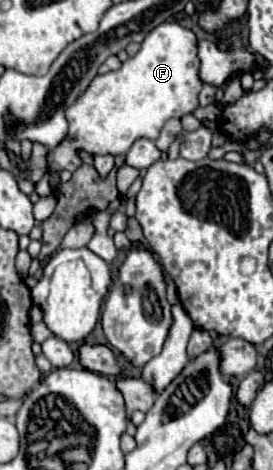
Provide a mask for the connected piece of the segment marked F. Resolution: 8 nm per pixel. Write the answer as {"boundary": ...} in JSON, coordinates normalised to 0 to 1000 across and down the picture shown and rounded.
{"boundary":[[[619,45],[568,57],[524,83],[502,117],[465,126],[443,147],[355,160],[326,189],[245,232],[253,287],[216,313],[179,321],[179,360],[275,364],[297,351],[282,330],[297,317],[333,330],[458,330],[516,291],[568,300],[619,253],[663,253],[729,228],[722,202],[736,185],[714,70]]]}

